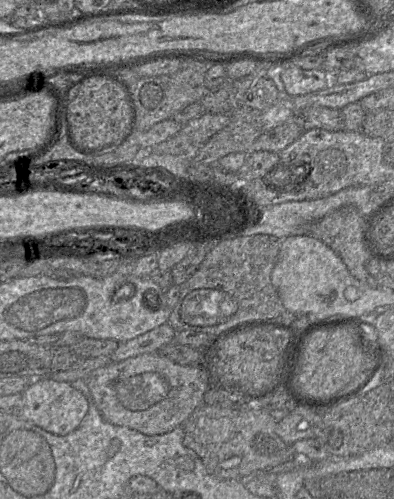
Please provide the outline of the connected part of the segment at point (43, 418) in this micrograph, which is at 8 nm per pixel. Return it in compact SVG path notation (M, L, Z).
M50 377L32 380L22 393L20 416L55 435L67 435L76 429L89 409L88 399L71 383L55 381Z

